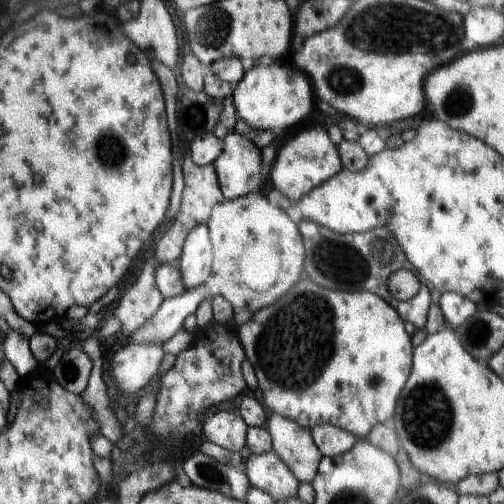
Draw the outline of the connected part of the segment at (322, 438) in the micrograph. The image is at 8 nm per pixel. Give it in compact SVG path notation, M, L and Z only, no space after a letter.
M316 425L310 429L314 444L323 457L337 457L354 448L358 441L351 432L332 425Z

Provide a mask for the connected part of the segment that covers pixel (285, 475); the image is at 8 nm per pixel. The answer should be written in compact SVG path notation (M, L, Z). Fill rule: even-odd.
M273 450L249 457L244 466L250 484L270 494L275 501L297 496L297 478Z

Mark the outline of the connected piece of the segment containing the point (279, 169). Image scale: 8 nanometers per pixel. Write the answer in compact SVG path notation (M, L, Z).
M323 128L302 130L296 138L278 147L269 177L276 189L293 202L306 196L312 189L324 184L343 169L337 146Z

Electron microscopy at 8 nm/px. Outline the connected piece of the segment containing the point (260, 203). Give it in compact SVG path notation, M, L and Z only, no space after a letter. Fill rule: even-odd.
M259 192L214 205L206 225L212 247L211 275L205 282L210 295L223 296L233 308L255 313L298 282L305 261L298 225Z

